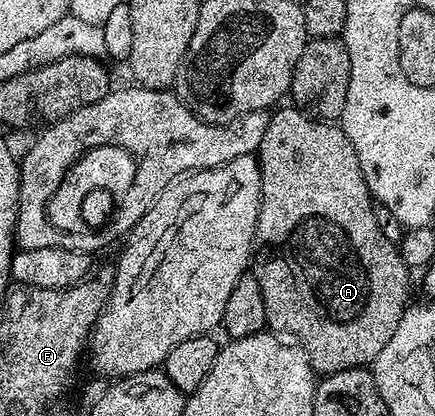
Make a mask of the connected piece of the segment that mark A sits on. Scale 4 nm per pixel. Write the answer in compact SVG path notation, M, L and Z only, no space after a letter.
M299 107L291 108L277 108L269 116L266 135L262 135L262 143L258 150L260 210L258 211L256 240L250 269L258 279L258 287L262 287L262 300L266 302L267 328L299 345L310 359L313 373L317 375L368 367L376 360L378 351L382 351L382 347L386 347L386 343L390 343L390 339L394 336L394 330L398 327L398 322L402 320L404 310L410 304L410 298L408 298L410 270L408 264L402 259L398 245L391 242L390 239L386 239L381 227L378 227L378 222L374 217L374 198L362 175L362 167L358 163L358 151L354 151L354 143L350 143L350 139L344 134L339 124L328 119L317 119Z

